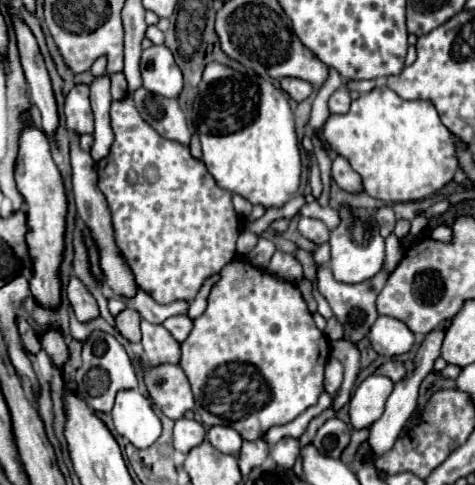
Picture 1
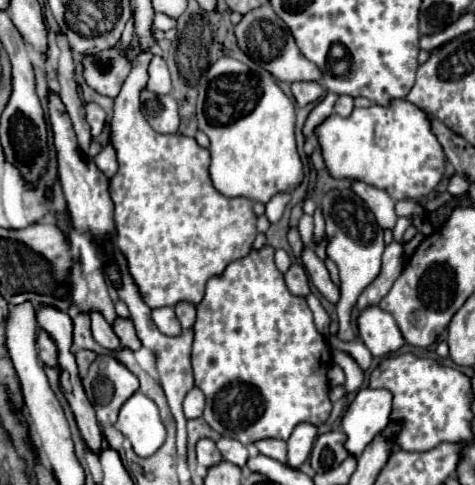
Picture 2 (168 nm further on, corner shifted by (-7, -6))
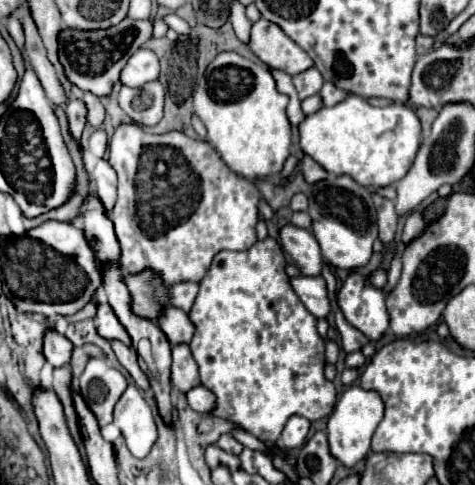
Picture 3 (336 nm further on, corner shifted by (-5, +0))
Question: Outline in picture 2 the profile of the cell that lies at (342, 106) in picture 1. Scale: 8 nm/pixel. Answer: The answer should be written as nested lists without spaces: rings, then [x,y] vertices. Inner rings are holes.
[[[339,95],[337,103],[335,103],[335,113],[341,117],[347,117],[347,115],[351,115],[351,111],[353,111],[353,99],[349,95]]]

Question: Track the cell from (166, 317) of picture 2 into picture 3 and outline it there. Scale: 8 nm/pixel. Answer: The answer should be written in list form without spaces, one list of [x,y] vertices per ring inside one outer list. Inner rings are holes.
[[[167,303],[157,319],[157,325],[161,327],[161,331],[167,335],[169,343],[171,345],[177,345],[177,343],[189,343],[191,337],[193,337],[193,323],[189,321],[187,313],[173,307],[171,303]]]

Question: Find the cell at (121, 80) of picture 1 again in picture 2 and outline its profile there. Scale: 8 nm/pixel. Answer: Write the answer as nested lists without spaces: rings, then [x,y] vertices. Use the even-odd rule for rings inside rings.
[[[117,43],[93,55],[79,55],[77,59],[83,65],[85,83],[101,95],[115,97],[131,71],[131,61],[127,57],[129,49],[131,45],[121,51],[121,43]]]

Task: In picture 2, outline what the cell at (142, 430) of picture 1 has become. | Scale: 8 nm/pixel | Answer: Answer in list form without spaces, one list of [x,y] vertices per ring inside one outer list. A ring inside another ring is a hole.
[[[133,393],[121,407],[119,411],[119,419],[117,419],[117,429],[131,441],[133,445],[133,451],[139,455],[139,457],[151,457],[165,441],[165,427],[161,423],[161,417],[159,417],[159,411],[155,407],[155,403],[145,397],[143,393]]]

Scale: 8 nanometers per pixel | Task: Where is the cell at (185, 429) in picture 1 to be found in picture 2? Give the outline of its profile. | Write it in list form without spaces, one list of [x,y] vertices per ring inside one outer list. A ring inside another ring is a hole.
[[[201,439],[201,441],[197,443],[197,461],[199,461],[199,465],[203,465],[203,467],[213,467],[213,465],[217,465],[217,463],[223,461],[223,457],[219,455],[219,449],[217,449],[215,441],[211,441],[211,439]]]

